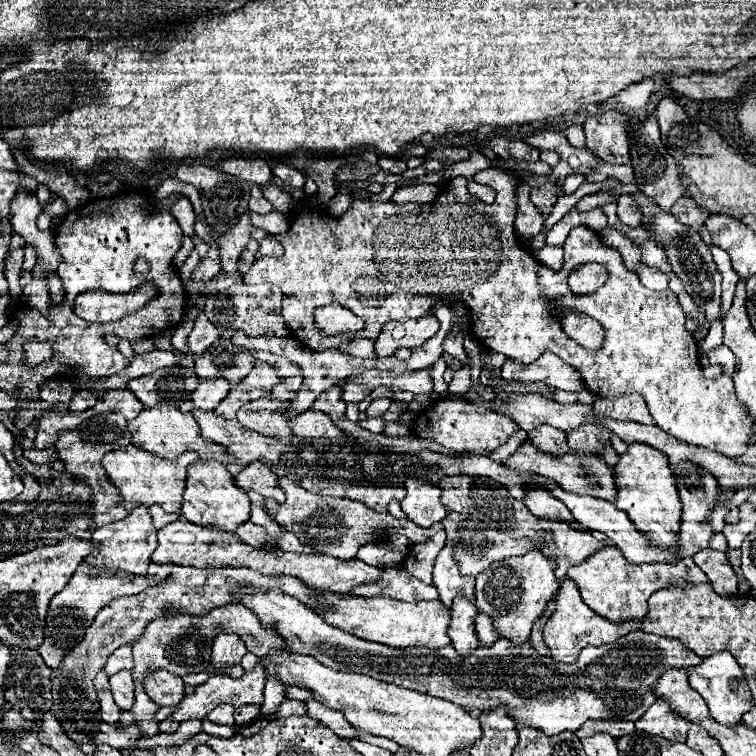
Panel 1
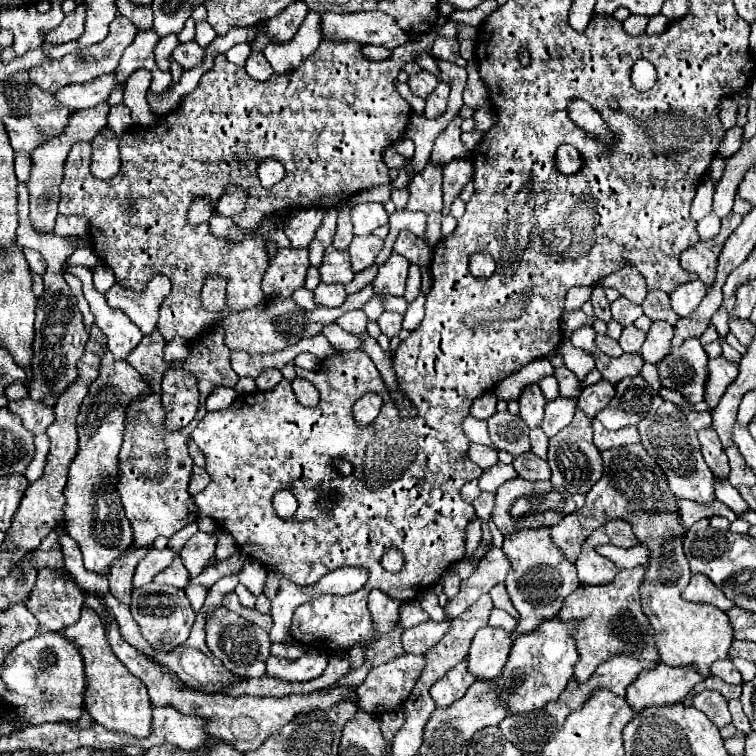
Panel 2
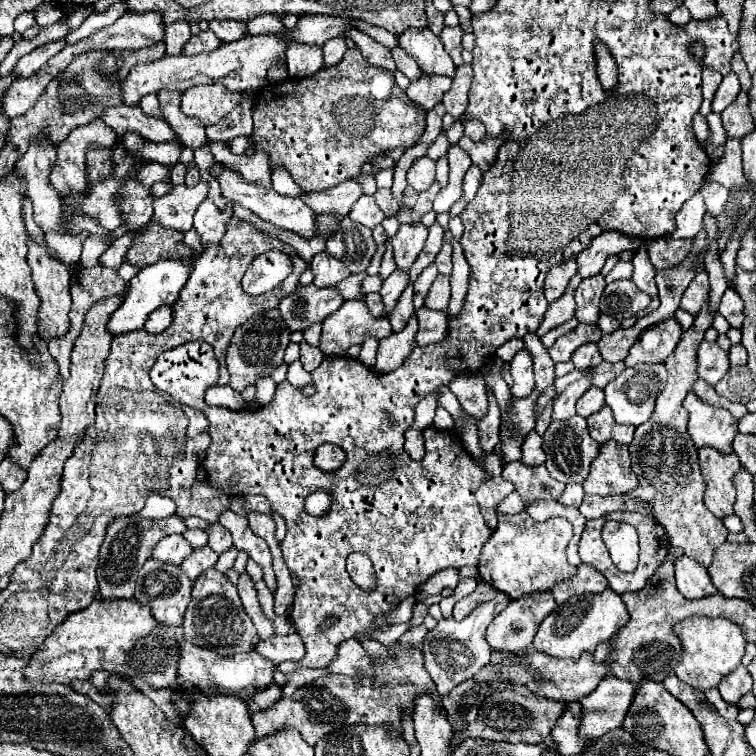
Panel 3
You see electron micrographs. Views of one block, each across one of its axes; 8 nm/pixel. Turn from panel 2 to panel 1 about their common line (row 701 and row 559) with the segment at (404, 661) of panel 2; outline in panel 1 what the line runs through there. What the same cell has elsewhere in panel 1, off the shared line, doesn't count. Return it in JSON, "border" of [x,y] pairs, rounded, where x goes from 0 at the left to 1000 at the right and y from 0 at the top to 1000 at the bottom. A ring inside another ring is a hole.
{"border":[[[487,717],[476,722],[471,738],[500,751],[534,751],[534,735],[537,730],[519,730],[519,725],[513,725],[511,720]]]}

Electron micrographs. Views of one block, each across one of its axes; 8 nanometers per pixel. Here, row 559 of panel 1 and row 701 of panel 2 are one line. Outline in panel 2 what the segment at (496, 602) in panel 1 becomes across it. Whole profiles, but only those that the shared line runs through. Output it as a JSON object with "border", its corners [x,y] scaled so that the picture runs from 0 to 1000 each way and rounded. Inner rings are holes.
{"border":[[[735,815],[720,820],[709,833],[683,844],[672,878],[667,881],[667,892],[661,892],[656,902],[656,910],[661,921],[667,921],[667,929],[675,937],[675,942],[688,944],[709,939],[717,937],[717,931],[725,931],[728,926],[735,926],[741,921],[741,915],[749,910],[751,899],[757,897],[759,881],[767,870],[762,847],[757,841],[762,831],[765,831],[762,820],[746,823]]]}

